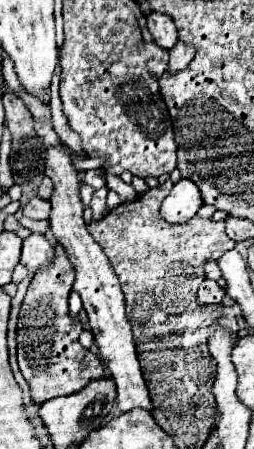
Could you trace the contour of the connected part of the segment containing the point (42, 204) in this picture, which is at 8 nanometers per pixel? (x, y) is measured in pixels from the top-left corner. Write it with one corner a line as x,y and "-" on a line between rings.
32,198
24,208
22,208
24,216
28,218
36,218
36,220
46,220
52,212
50,208
50,202
48,200
42,200
42,198

